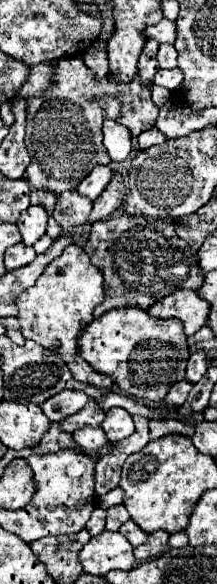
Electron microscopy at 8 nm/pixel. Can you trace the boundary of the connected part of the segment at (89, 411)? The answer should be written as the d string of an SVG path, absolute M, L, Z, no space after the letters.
M89 400L89 404L81 412L65 418L61 426L65 432L73 432L75 428L81 428L81 426L97 426L97 402Z

